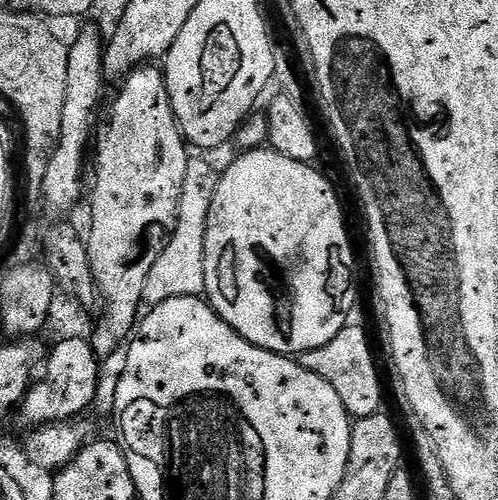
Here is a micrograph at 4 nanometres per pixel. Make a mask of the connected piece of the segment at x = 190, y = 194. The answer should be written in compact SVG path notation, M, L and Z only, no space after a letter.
M192 157L188 161L188 169L184 172L184 189L180 193L176 229L170 232L164 253L156 257L156 265L152 265L152 273L148 273L148 282L144 285L142 302L147 308L160 305L172 297L201 296L205 292L204 241L208 229L208 213L216 197L219 178L219 168L214 168L208 160Z

